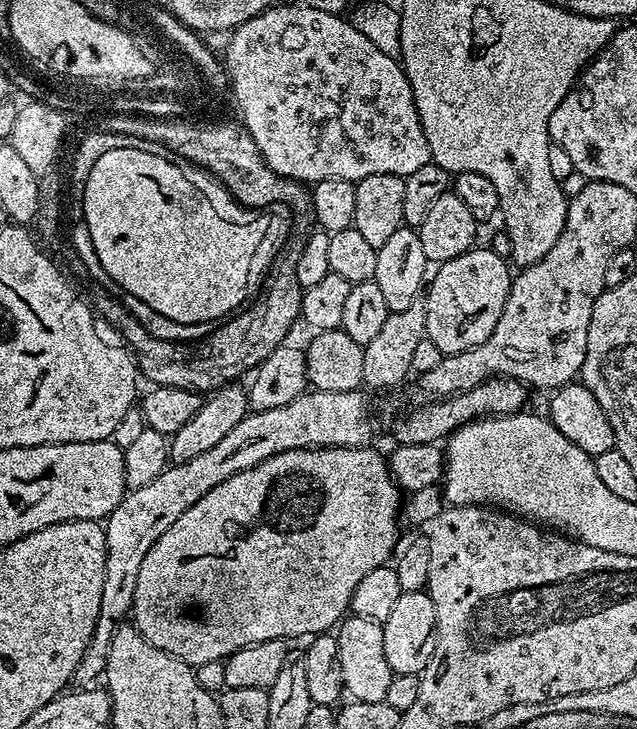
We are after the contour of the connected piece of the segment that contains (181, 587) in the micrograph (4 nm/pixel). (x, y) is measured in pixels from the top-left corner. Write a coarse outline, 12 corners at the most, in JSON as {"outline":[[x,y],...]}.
{"outline":[[372,446],[218,482],[131,619],[193,666],[335,629],[397,551]]}

